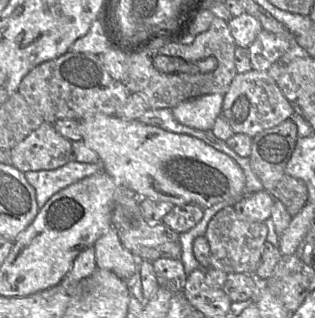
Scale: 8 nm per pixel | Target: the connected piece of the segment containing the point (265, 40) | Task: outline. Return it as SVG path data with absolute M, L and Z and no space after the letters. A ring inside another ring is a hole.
M262 29L248 47L252 70L267 71L291 48L295 36L283 36Z

